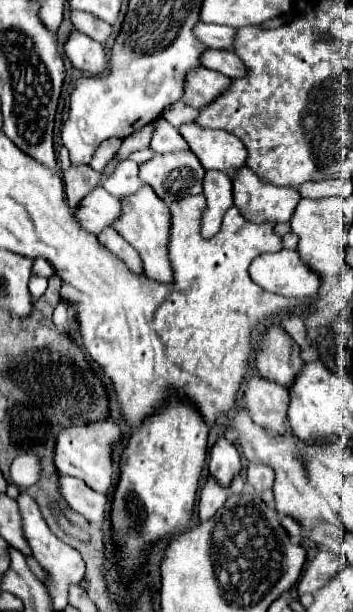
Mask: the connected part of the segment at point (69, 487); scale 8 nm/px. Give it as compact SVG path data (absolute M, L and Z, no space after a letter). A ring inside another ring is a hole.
M60 476L60 486L62 486L62 494L64 494L66 502L76 512L80 512L90 524L96 524L102 528L104 518L110 508L108 498L100 492L94 492L84 482L80 482L78 478L72 478L72 476Z

